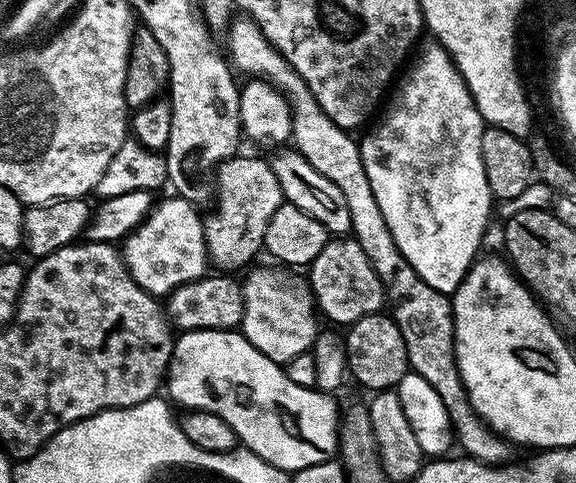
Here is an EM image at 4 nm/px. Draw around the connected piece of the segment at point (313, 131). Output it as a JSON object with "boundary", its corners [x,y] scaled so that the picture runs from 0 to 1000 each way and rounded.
{"boundary":[[[429,37],[405,39],[392,60],[392,72],[396,72],[396,108],[392,99],[392,116],[399,126],[401,139],[411,151],[425,149],[425,159],[462,166],[465,172],[484,180],[486,188],[493,193],[493,201],[500,207],[500,222],[507,226],[507,280],[503,290],[510,306],[521,315],[526,327],[531,327],[533,335],[538,335],[538,342],[545,344],[545,352],[552,352],[554,360],[569,369],[573,377],[580,377],[580,383],[587,385],[589,393],[594,393],[594,404],[601,410],[601,420],[608,435],[608,451],[611,453],[609,487],[622,501],[622,509],[628,509],[628,518],[635,518],[635,534],[642,534],[642,551],[649,551],[649,567],[656,567],[656,576],[663,584],[672,636],[675,640],[681,636],[677,640],[679,658],[691,675],[691,685],[698,692],[698,708],[705,708],[708,760],[714,768],[724,770],[733,783],[740,783],[740,791],[747,791],[747,799],[753,805],[753,816],[760,816],[760,824],[767,824],[767,841],[774,841],[774,857],[785,878],[785,899],[790,917],[793,921],[799,917],[799,928],[806,934],[800,938],[811,950],[828,952],[839,961],[884,959],[891,950],[891,921],[877,911],[873,903],[866,903],[863,894],[854,892],[842,878],[840,867],[826,855],[823,841],[816,841],[813,830],[813,818],[792,756],[792,718],[788,716],[788,679],[785,675],[785,623],[773,607],[753,600],[753,592],[740,586],[719,559],[719,551],[712,551],[712,542],[705,542],[705,534],[698,534],[698,526],[677,484],[677,468],[670,468],[670,451],[663,451],[663,435],[656,435],[656,410],[649,410],[649,393],[642,393],[642,369],[635,369],[635,352],[628,344],[623,296],[616,288],[609,290],[604,284],[609,280],[599,267],[587,263],[563,234],[559,219],[552,219],[545,195],[538,195],[531,170],[524,170],[521,155],[502,137],[497,120],[490,120],[484,104],[472,97],[470,87],[458,77],[455,62],[439,41]]]}

